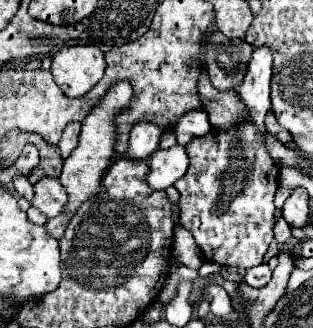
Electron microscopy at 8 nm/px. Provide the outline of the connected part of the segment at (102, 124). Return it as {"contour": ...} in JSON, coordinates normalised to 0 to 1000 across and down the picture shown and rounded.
{"contour":[[[377,244],[332,293],[326,305],[281,341],[281,354],[262,366],[262,402],[256,402],[256,421],[249,421],[249,445],[230,457],[230,470],[204,488],[204,506],[198,506],[198,530],[192,530],[192,561],[211,573],[217,585],[217,616],[211,628],[198,634],[192,659],[179,665],[160,665],[141,689],[147,689],[147,707],[192,732],[224,665],[249,646],[249,634],[307,604],[313,585],[319,585],[319,561],[326,561],[326,537],[339,530],[351,494],[358,494],[358,476],[371,470],[364,445],[371,445],[371,421],[377,421],[377,384],[371,384],[371,360],[409,335],[409,317],[422,311],[428,299],[428,268],[409,244]]]}

